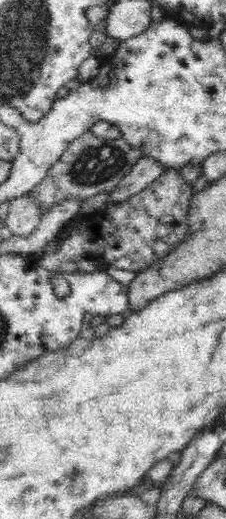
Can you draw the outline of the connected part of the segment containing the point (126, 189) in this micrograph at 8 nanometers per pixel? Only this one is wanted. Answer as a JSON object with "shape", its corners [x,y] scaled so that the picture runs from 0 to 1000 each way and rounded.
{"shape":[[[633,299],[571,326],[571,333],[496,364],[478,389],[535,391],[535,387],[562,387],[571,380],[606,376],[633,364],[650,364],[677,349],[695,349],[704,337],[730,333],[730,326],[730,320],[677,304]]]}

